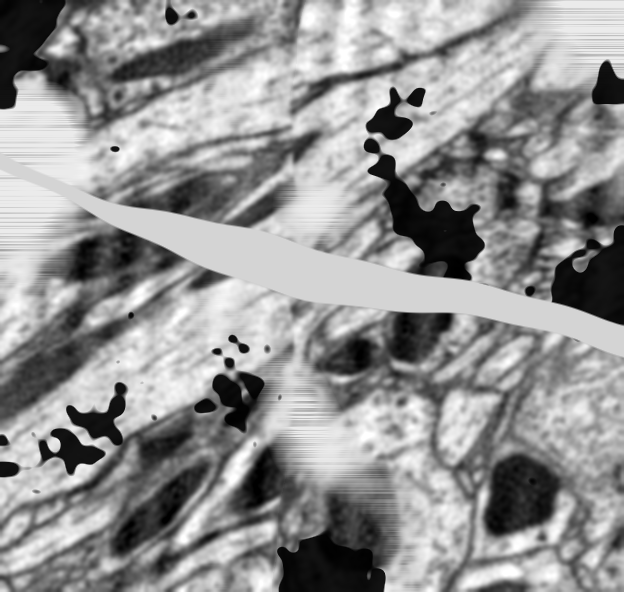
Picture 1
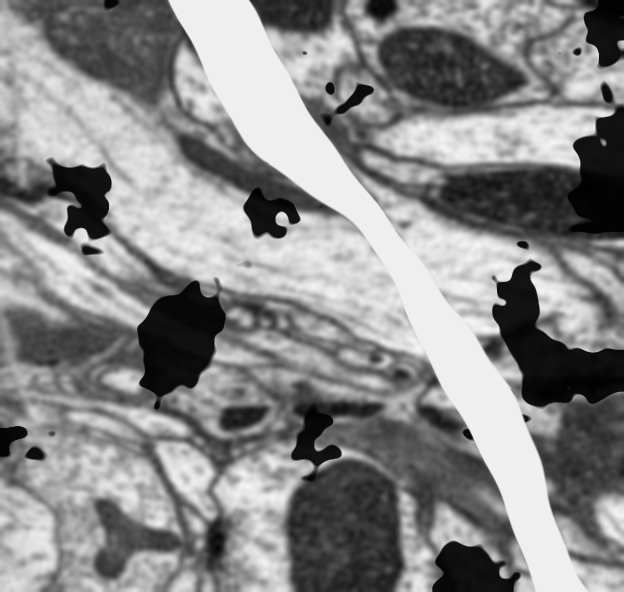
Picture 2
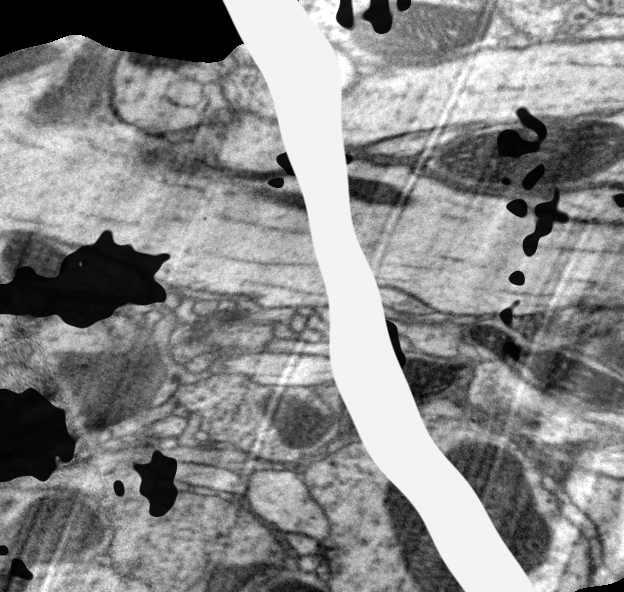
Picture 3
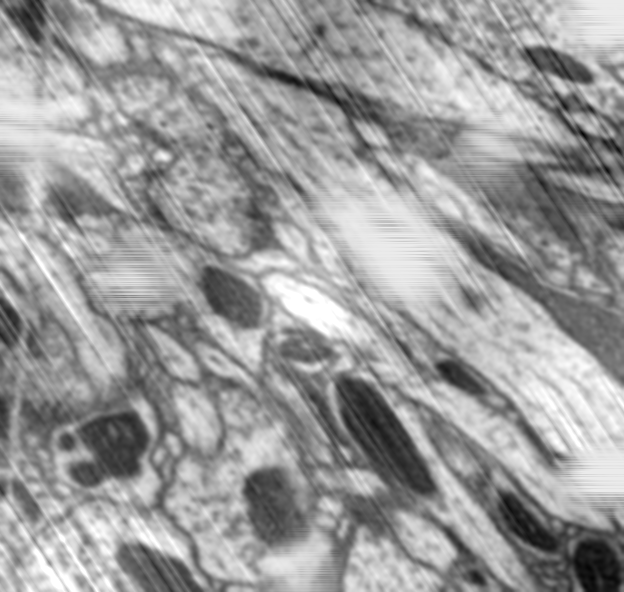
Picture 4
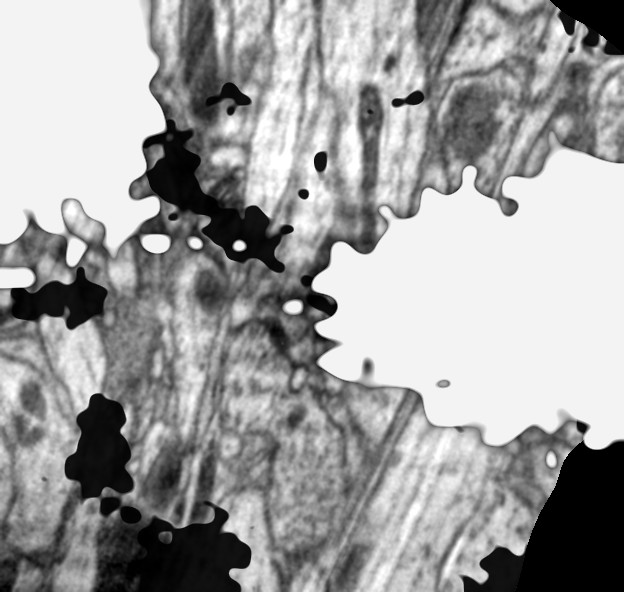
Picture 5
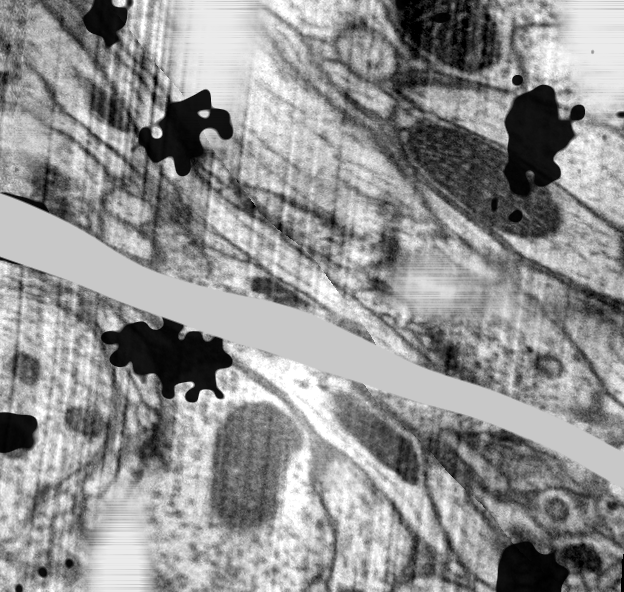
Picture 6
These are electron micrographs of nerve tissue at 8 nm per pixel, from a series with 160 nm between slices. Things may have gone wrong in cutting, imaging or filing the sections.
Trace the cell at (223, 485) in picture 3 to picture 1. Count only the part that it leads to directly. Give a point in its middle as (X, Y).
(508, 357)

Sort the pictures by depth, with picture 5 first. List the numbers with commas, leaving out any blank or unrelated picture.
5, 4, 1, 3, 2, 6

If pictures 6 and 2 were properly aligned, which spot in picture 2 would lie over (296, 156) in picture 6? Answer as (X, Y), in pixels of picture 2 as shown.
(297, 260)

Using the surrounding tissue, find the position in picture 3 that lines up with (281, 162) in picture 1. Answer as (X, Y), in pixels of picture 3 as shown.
(403, 168)

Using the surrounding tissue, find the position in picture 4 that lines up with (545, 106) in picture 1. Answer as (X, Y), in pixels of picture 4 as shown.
(127, 101)

